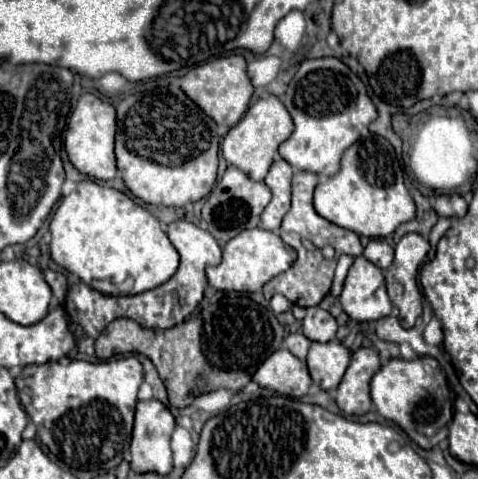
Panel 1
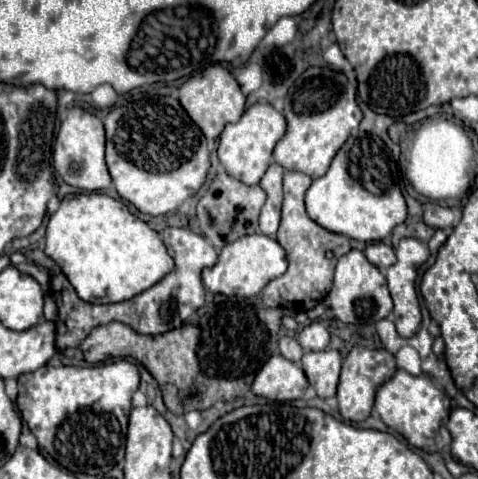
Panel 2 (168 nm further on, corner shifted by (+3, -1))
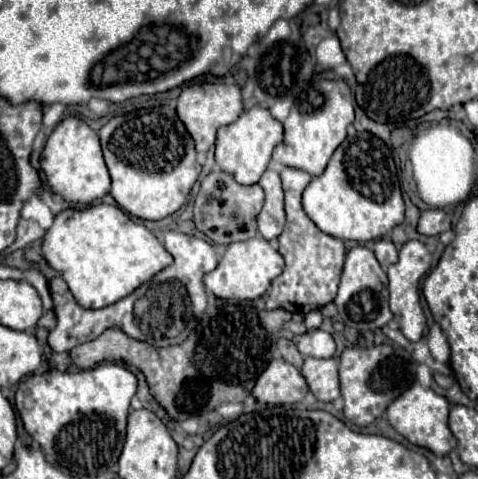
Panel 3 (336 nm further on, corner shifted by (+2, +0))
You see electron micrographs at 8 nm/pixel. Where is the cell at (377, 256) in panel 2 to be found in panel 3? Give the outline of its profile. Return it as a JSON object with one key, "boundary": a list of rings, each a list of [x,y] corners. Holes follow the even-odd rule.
{"boundary":[[[377,239],[373,243],[373,251],[383,269],[387,269],[389,265],[393,265],[397,261],[397,247],[389,239]]]}

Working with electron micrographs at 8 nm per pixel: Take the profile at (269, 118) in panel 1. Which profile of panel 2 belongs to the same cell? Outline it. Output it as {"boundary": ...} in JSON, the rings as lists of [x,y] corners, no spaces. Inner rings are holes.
{"boundary":[[[256,102],[242,114],[242,118],[236,124],[228,124],[224,128],[224,132],[220,134],[218,158],[224,164],[226,172],[236,180],[242,180],[244,184],[258,184],[266,168],[270,166],[276,142],[284,136],[284,132],[286,132],[286,118],[282,116],[282,112],[278,112],[272,104]]]}

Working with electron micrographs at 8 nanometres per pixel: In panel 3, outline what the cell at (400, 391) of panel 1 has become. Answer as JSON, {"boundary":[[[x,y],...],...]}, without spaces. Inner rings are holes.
{"boundary":[[[413,383],[399,399],[395,399],[395,403],[391,403],[391,407],[387,407],[385,413],[387,413],[391,427],[399,435],[403,435],[409,443],[413,443],[417,447],[425,447],[425,449],[433,451],[437,457],[445,457],[445,455],[449,455],[451,449],[457,447],[457,439],[453,437],[453,433],[449,431],[449,425],[447,425],[449,403],[445,397],[437,395],[433,389],[425,389],[419,383]]]}

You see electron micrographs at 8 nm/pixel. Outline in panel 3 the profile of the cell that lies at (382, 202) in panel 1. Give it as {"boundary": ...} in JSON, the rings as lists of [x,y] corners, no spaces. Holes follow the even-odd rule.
{"boundary":[[[349,127],[347,139],[331,155],[325,173],[313,177],[305,187],[303,209],[323,233],[345,241],[367,243],[401,225],[405,203],[387,145],[367,131],[359,133]]]}

